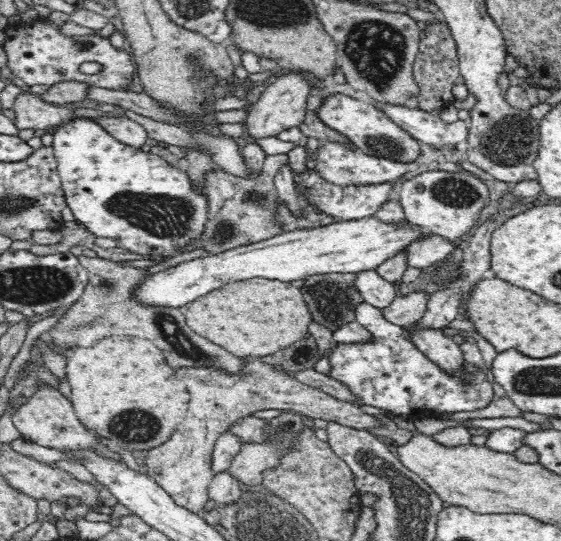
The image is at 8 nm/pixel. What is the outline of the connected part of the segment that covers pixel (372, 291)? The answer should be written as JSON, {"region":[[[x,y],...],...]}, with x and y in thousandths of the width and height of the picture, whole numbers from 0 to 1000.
{"region":[[[668,499],[647,501],[633,508],[631,527],[647,556],[679,573],[692,567],[706,553],[702,523],[683,516]]]}

